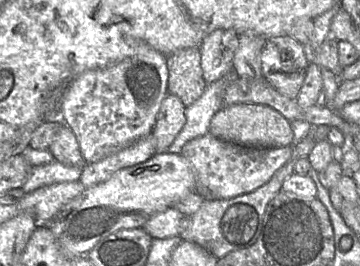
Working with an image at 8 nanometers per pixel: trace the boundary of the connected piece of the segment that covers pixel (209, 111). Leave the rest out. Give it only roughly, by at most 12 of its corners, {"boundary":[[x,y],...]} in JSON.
{"boundary":[[233,66],[206,83],[185,108],[185,124],[168,148],[181,154],[187,142],[208,133],[212,117],[225,107]]}

